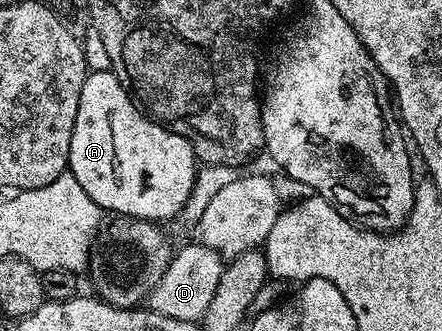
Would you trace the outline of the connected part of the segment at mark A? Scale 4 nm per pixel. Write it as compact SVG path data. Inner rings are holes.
M113 72L87 75L84 90L80 90L76 126L72 126L68 172L99 208L122 218L170 220L185 209L199 167L189 142L150 119Z

